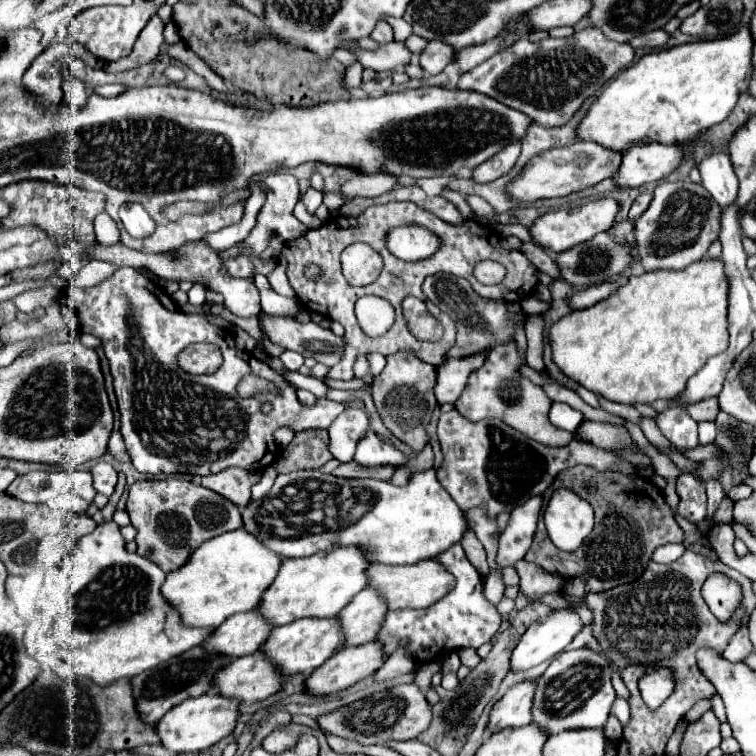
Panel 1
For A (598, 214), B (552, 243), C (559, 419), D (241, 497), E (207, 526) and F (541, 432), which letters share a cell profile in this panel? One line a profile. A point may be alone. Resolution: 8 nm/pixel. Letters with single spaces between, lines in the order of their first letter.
A B
C
D
E
F

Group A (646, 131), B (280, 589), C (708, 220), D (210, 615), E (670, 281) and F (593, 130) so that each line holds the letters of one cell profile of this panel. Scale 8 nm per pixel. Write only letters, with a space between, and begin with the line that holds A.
A F
B
C
D
E

